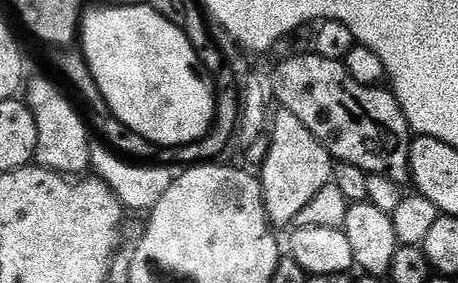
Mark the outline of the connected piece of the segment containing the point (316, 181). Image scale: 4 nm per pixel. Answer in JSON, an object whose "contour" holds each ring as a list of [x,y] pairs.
{"contour":[[[284,110],[275,112],[271,116],[273,137],[268,137],[265,158],[259,164],[259,168],[261,168],[259,179],[269,223],[273,225],[274,229],[281,230],[285,227],[288,229],[296,221],[299,210],[303,210],[303,206],[307,206],[307,202],[311,202],[311,198],[315,198],[315,194],[319,194],[319,190],[323,190],[323,186],[327,186],[332,181],[335,161],[327,149],[321,145],[319,138],[315,138],[315,134],[311,134],[311,130],[307,130],[307,126],[303,126],[303,122],[299,122],[299,118],[295,118],[295,114]]]}

